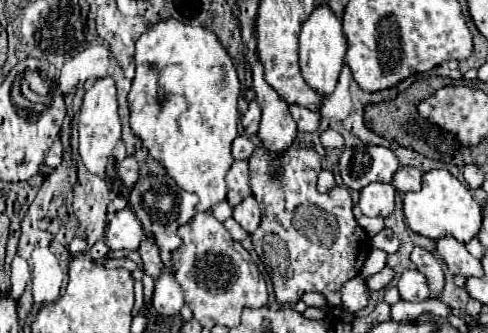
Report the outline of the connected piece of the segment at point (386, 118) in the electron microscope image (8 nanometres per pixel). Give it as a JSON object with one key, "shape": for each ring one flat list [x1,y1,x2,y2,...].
{"shape":[[426,77,426,79,418,79,414,81,404,93,400,93,396,99,386,101,386,103,378,103,378,105,368,105,364,111,364,121,366,127,370,131,374,131,376,135,388,139,388,141,396,141,402,147,412,147,416,153,428,157,428,159,438,159,442,163,452,163,454,157,460,153,462,145,458,141,456,135,448,133,446,129,428,123,420,113,418,113,418,103,432,97,438,89,446,87,446,85,456,85,454,79,448,77]]}

